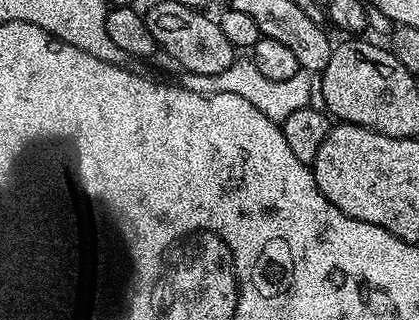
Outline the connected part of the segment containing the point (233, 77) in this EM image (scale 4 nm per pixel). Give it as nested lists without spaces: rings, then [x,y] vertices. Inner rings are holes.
[[[237,58],[224,71],[215,75],[202,75],[196,72],[185,72],[178,79],[183,89],[195,91],[197,94],[234,94],[248,99],[254,107],[264,113],[268,119],[281,122],[293,112],[305,109],[309,106],[310,87],[313,74],[306,70],[298,70],[290,79],[267,79],[257,70],[251,58]]]

